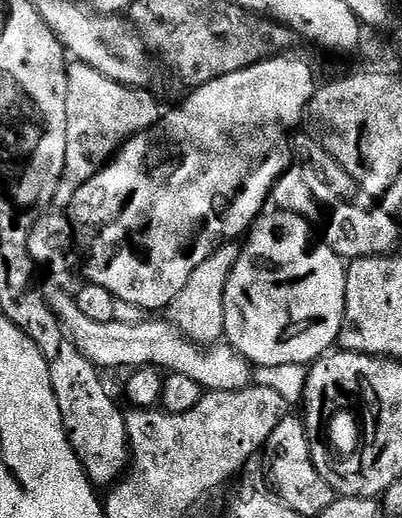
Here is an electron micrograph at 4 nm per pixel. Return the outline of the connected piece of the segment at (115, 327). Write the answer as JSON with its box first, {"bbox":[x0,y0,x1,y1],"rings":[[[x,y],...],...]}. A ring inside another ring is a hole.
{"bbox":[42,287,253,392],"rings":[[[43,287],[42,293],[44,299],[48,301],[48,307],[54,312],[54,316],[62,324],[64,333],[76,345],[78,352],[82,356],[86,356],[86,360],[90,360],[101,371],[120,370],[123,366],[128,366],[127,368],[154,366],[173,374],[190,376],[190,380],[198,380],[198,384],[208,392],[214,390],[234,392],[235,390],[246,390],[253,385],[253,367],[237,350],[233,350],[227,344],[216,344],[211,348],[205,348],[203,345],[191,342],[177,326],[167,320],[161,320],[161,322],[123,322],[123,320],[117,320],[110,324],[98,324],[96,321],[82,316],[75,297],[71,293],[67,294],[62,287]]]}

